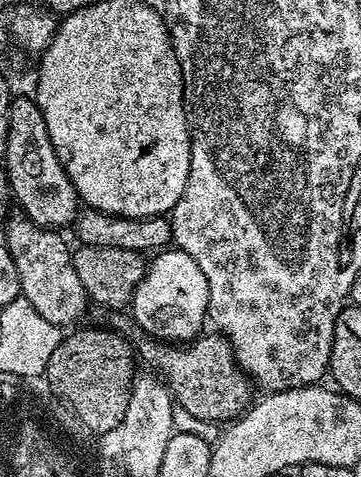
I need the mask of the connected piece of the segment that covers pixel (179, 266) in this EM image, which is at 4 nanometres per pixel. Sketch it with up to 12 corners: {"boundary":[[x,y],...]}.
{"boundary":[[156,252],[133,290],[146,336],[180,345],[209,314],[203,269]]}

